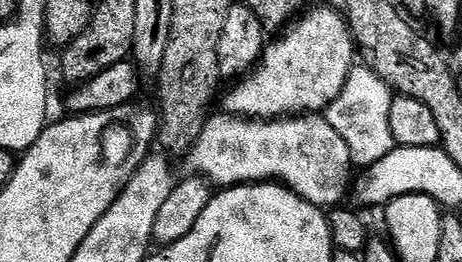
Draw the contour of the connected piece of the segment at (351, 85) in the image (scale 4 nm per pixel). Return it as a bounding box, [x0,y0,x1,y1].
[326,66,397,168]

